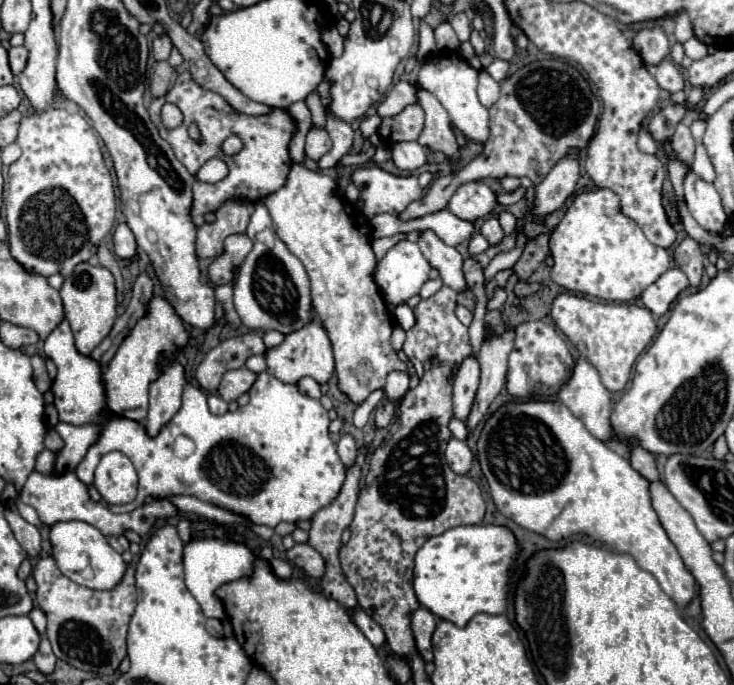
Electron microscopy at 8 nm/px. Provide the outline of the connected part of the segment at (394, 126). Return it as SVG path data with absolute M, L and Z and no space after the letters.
M408 105L402 113L394 117L386 117L382 125L378 127L378 135L388 143L400 143L400 141L414 141L424 129L424 111L422 107Z

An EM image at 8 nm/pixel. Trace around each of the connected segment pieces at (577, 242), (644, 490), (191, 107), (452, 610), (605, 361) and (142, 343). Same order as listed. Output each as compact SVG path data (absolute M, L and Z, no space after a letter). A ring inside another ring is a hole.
M596 189L574 197L566 215L550 235L554 257L552 281L568 291L604 301L632 301L670 267L664 247L652 245L642 229L620 211L620 199L610 189Z
M530 401L530 403L508 403L508 405L504 405L504 407L500 407L500 409L486 421L486 425L484 425L482 433L480 433L480 439L478 439L478 461L480 461L480 467L482 467L484 477L488 479L492 499L494 499L498 511L500 511L504 517L510 517L510 519L516 521L518 525L522 525L522 527L526 527L526 529L530 529L530 531L536 531L536 533L544 535L546 539L550 539L550 541L562 541L562 539L566 539L566 537L570 537L570 535L582 533L582 535L588 535L588 537L592 537L592 539L604 543L606 547L610 547L610 549L614 549L614 551L618 551L618 553L628 553L628 555L632 555L632 557L636 559L636 563L638 563L644 571L652 573L652 575L658 579L658 583L660 583L660 587L664 589L664 593L670 595L670 597L676 601L678 607L686 607L686 605L692 601L692 597L696 595L696 581L694 581L692 573L684 567L684 561L682 561L678 549L676 549L674 543L668 539L668 535L666 535L666 531L664 531L664 527L662 527L662 523L660 523L660 519L658 519L658 515L656 515L656 511L654 511L654 507L652 507L652 499L650 499L650 491L648 491L648 489L650 489L648 479L644 479L624 457L620 457L618 453L614 453L612 449L608 449L600 439L596 439L594 435L590 435L590 433L586 431L584 423L582 423L578 417L574 417L574 415L570 413L570 409L568 409L564 403L560 403L560 401Z
M184 71L178 75L174 87L168 91L168 95L158 97L152 101L152 105L148 107L150 111L150 119L152 123L158 127L160 137L166 139L172 145L174 155L178 157L178 161L192 173L196 175L198 169L212 157L222 159L228 165L228 175L218 181L218 183L202 183L202 181L194 181L194 205L192 205L192 219L196 223L196 227L200 227L204 223L204 215L216 211L216 207L220 207L224 201L228 199L238 199L238 201L250 201L256 203L260 199L264 199L266 195L278 191L288 177L290 171L290 155L288 155L288 143L290 137L296 131L296 121L290 117L290 113L286 109L270 109L268 115L240 115L238 111L234 111L220 95L202 89L198 83L194 83L190 71ZM164 103L174 103L180 107L180 111L184 113L184 123L176 129L166 129L160 121L160 109ZM196 123L200 133L202 133L202 141L192 141L186 133L188 125ZM230 135L238 135L244 143L242 151L228 157L222 153L220 145L226 137Z
M460 525L428 539L416 553L414 591L436 617L464 627L476 613L498 615L508 605L510 567L520 545L504 525Z
M560 293L552 303L552 321L600 373L608 391L622 391L638 355L656 335L656 321L646 307L634 303L590 301L574 293Z
M158 295L152 297L146 315L136 323L130 335L122 341L114 359L108 363L104 371L108 409L116 415L134 419L134 421L144 421L148 411L148 385L158 377L156 365L160 361L160 353L174 359L176 349L186 345L186 341L188 341L188 331L184 323L178 319L172 305Z

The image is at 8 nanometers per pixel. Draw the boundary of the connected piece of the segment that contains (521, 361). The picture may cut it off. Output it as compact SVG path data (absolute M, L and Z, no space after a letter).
M544 321L520 323L514 329L516 329L516 341L514 341L514 349L510 353L506 391L518 399L528 399L532 395L538 395L538 397L558 395L558 391L564 387L564 383L568 383L568 379L572 377L574 357L570 353L570 347L558 335L556 327L548 325Z

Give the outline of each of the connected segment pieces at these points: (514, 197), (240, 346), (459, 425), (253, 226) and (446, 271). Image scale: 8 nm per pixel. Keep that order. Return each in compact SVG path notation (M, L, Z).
M522 187L518 188L512 193L502 193L497 196L499 204L509 206L520 201L525 195L525 189Z
M246 333L246 335L226 339L210 353L206 353L204 361L196 369L196 379L204 391L216 393L220 379L226 371L240 369L244 367L248 357L264 355L264 353L266 347L262 343L262 337L256 333Z
M452 419L450 421L450 431L452 431L452 435L456 437L456 439L460 439L460 441L466 441L466 437L468 437L468 427L460 421L460 419Z
M258 203L256 211L252 213L252 219L250 219L250 225L248 225L246 233L260 233L260 231L268 229L270 225L272 225L272 219L268 215L268 209L262 203Z
M424 231L418 245L424 257L428 259L428 263L440 273L440 279L444 281L444 285L452 287L458 293L468 289L464 271L462 271L464 257L458 253L456 247L446 245L434 231Z

